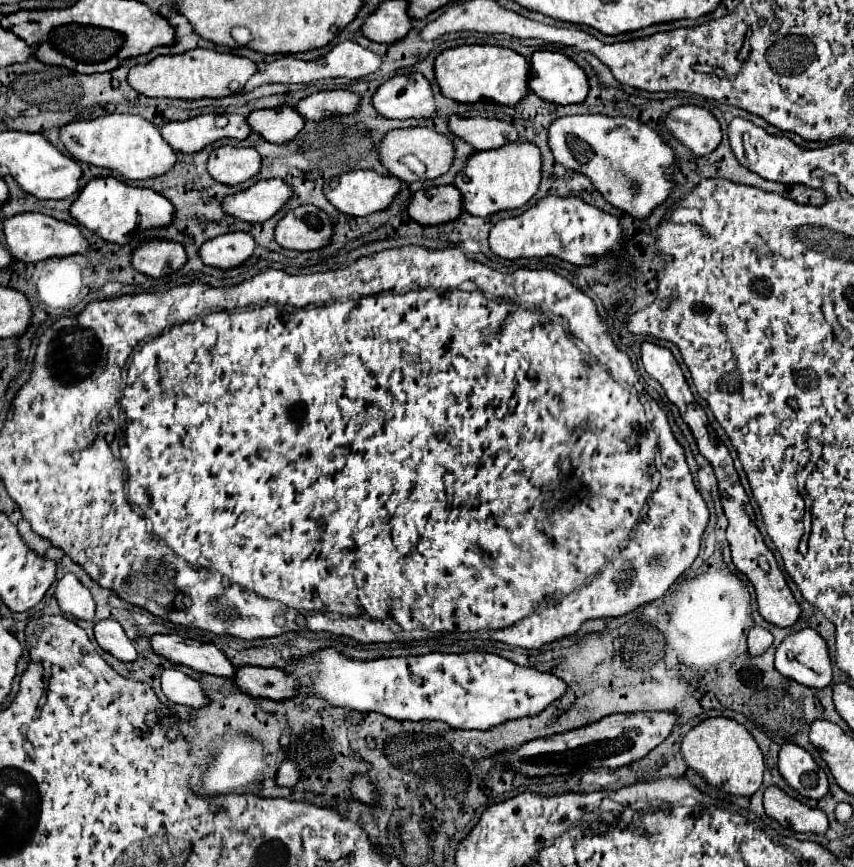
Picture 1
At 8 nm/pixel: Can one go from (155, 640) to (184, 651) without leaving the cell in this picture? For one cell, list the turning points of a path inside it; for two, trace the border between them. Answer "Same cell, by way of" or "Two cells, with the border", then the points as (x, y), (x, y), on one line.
Same cell, by way of (170, 644)

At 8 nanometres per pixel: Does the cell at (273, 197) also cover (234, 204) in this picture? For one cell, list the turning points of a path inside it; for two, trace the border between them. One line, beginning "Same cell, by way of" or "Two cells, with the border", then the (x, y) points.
Same cell, by way of (254, 201)

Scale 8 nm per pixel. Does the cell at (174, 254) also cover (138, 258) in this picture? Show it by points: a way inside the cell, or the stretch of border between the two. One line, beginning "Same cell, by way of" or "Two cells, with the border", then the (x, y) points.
Same cell, by way of (154, 254)

